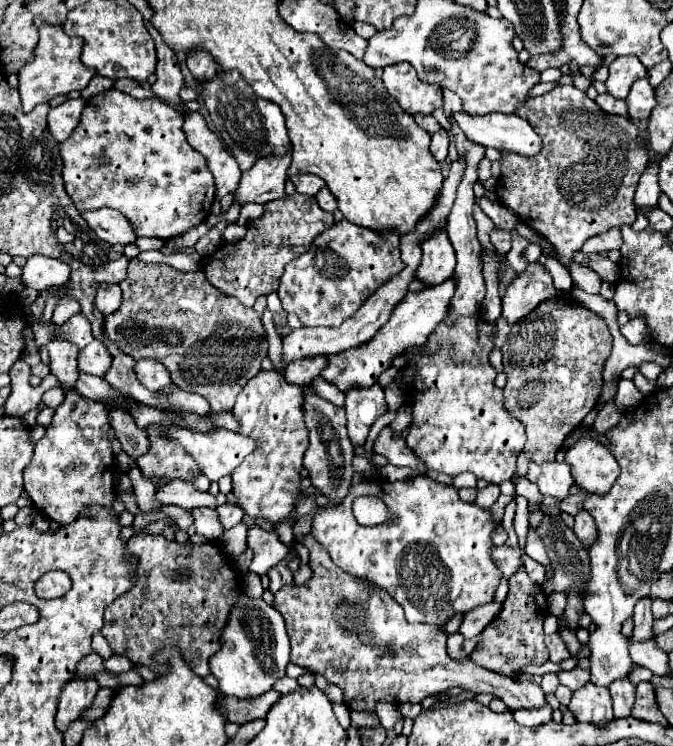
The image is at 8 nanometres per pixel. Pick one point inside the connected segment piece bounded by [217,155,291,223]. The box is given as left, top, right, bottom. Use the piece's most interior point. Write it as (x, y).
(265, 181)

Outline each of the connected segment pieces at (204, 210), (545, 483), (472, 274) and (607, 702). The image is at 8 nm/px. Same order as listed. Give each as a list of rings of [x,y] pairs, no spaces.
[[[115,87],[91,97],[77,129],[59,145],[59,149],[63,157],[65,191],[81,213],[113,207],[135,225],[141,237],[159,239],[179,237],[209,217],[211,203],[215,199],[215,183],[207,161],[187,143],[183,133],[183,115],[157,99],[139,101]]]
[[[553,461],[553,463],[541,463],[541,465],[529,463],[527,479],[535,483],[541,493],[553,495],[557,499],[565,499],[569,495],[569,487],[573,485],[571,469],[565,461],[563,463]]]
[[[449,115],[449,123],[451,123],[451,131],[449,131],[449,137],[451,141],[455,143],[457,147],[457,153],[459,157],[465,157],[465,173],[463,173],[463,179],[457,187],[457,201],[451,209],[451,215],[447,219],[447,225],[445,225],[445,231],[451,239],[451,245],[455,249],[455,255],[457,255],[457,267],[455,267],[455,273],[453,277],[457,277],[457,289],[455,289],[455,295],[453,295],[453,311],[455,315],[473,315],[481,309],[481,303],[483,303],[483,297],[485,297],[485,283],[483,283],[483,275],[481,275],[481,263],[479,263],[479,253],[481,253],[481,243],[477,239],[477,229],[475,229],[475,219],[471,215],[473,211],[473,203],[475,203],[475,197],[473,197],[473,185],[477,183],[477,165],[479,161],[485,157],[485,149],[481,149],[481,145],[475,145],[473,141],[469,141],[461,129],[457,129],[453,125],[453,119]]]
[[[587,681],[581,689],[573,691],[569,711],[577,717],[577,721],[587,721],[595,725],[609,723],[613,719],[609,689],[605,689],[603,685],[593,685],[593,681]]]

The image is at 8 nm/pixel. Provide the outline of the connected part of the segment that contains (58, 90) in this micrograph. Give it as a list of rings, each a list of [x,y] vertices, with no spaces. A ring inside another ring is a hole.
[[[35,19],[35,25],[39,29],[39,45],[35,49],[35,59],[27,63],[19,71],[19,95],[23,103],[23,111],[29,113],[39,103],[49,103],[55,95],[67,95],[71,91],[81,91],[87,87],[87,83],[97,75],[93,69],[85,67],[81,61],[81,49],[83,41],[77,37],[69,37],[63,27],[47,25],[41,19]]]

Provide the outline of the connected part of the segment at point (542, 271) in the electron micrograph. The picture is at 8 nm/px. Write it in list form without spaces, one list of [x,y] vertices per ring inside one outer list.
[[[531,263],[525,273],[517,275],[503,297],[503,317],[509,325],[515,325],[521,317],[531,313],[537,303],[557,297],[551,275],[543,265]]]

